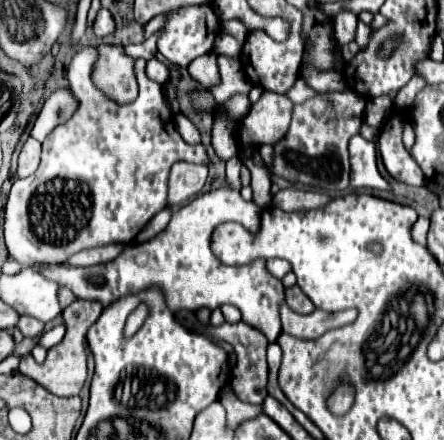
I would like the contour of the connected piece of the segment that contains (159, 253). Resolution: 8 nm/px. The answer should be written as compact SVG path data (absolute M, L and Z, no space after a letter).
M215 189L195 197L191 203L177 209L169 225L159 235L145 243L125 247L119 257L105 265L73 267L63 263L43 267L41 273L57 285L71 289L77 299L99 301L103 307L109 307L117 299L141 293L149 287L161 289L171 311L197 311L199 307L217 309L221 305L235 305L243 313L243 321L247 325L261 331L269 343L275 343L281 335L279 307L285 299L285 287L267 271L263 259L235 267L223 265L219 259L215 259L209 247L211 233L219 223L225 221L241 223L243 227L247 227L247 231L257 233L261 207L257 207L253 201L245 201L239 191Z

